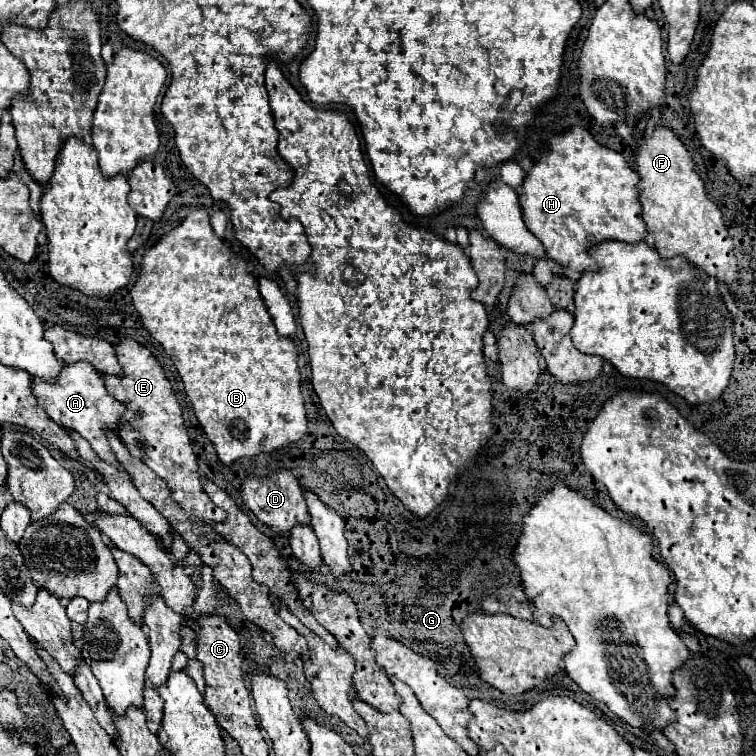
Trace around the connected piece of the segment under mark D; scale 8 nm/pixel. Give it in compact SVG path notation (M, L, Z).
M286 468L278 470L274 476L242 478L240 492L242 492L242 502L246 504L246 508L250 508L260 522L268 524L272 530L276 530L280 534L288 534L292 530L292 526L296 526L296 524L310 524L310 514L308 514L308 508L306 508L306 502L302 496L300 482Z

